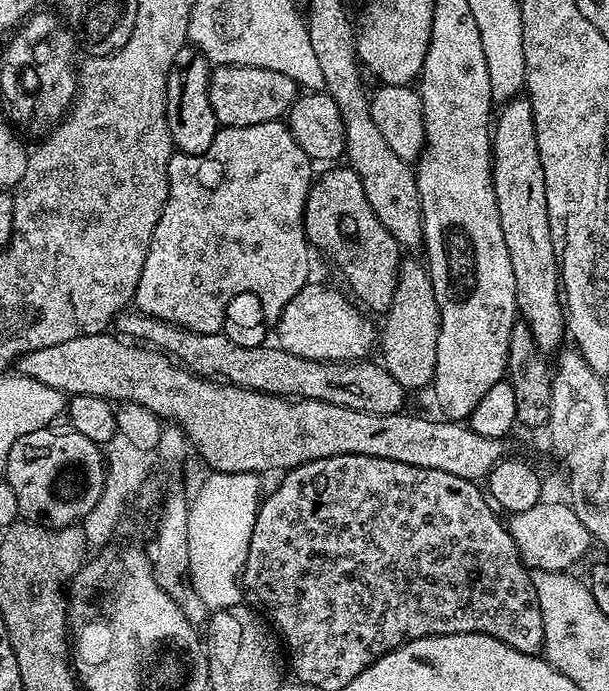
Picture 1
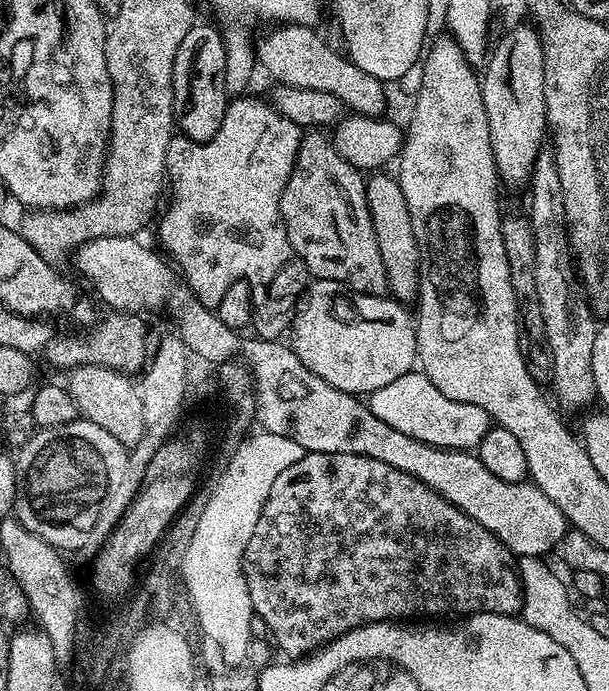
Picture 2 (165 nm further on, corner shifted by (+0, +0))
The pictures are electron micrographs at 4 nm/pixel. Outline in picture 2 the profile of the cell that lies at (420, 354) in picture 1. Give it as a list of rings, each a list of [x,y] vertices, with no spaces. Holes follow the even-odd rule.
[[[380,170],[367,177],[364,185],[368,213],[372,216],[374,234],[378,238],[378,251],[382,254],[382,262],[386,266],[389,293],[401,302],[415,301],[420,295],[420,247],[418,238],[414,238],[414,222],[410,222],[410,206],[406,206],[406,194],[402,194],[402,186],[395,175],[387,176],[387,171]]]

